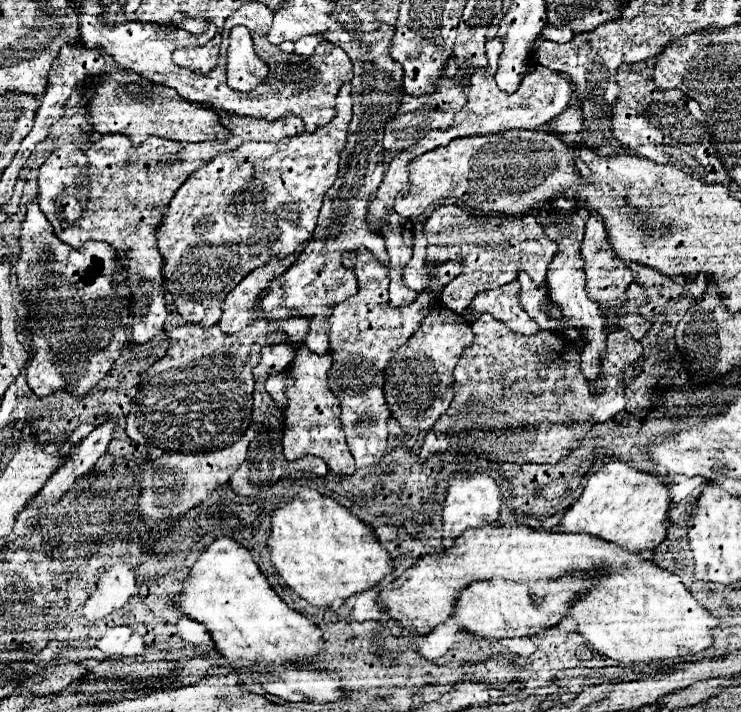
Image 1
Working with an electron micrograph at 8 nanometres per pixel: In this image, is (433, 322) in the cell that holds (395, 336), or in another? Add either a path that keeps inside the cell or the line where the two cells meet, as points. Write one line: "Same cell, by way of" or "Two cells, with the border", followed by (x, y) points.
Two cells, with the border (391, 416), (390, 408), (383, 394), (384, 369), (387, 368), (394, 351), (397, 351), (420, 329), (420, 323), (428, 314), (429, 308), (438, 301)

